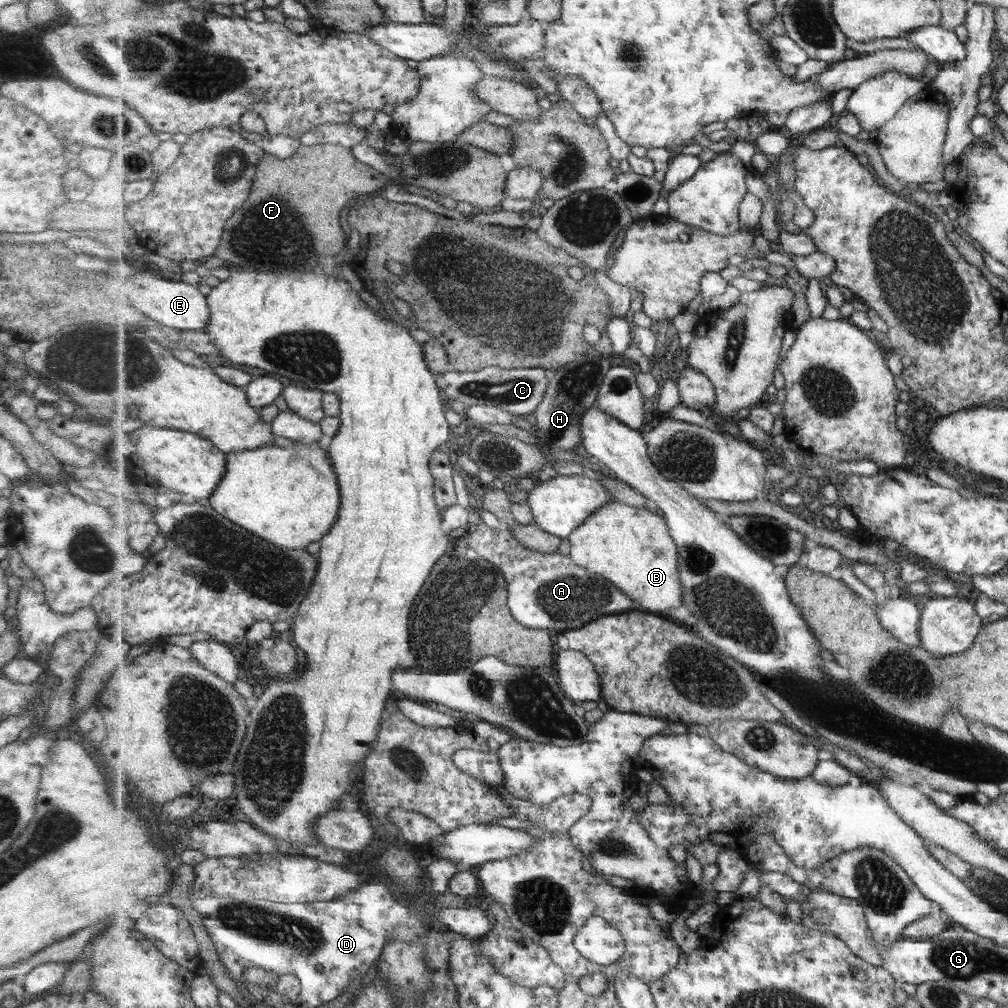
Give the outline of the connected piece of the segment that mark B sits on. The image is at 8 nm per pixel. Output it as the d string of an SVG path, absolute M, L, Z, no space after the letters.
M612 499L581 523L568 540L575 564L610 580L640 603L643 612L669 612L683 604L679 547L664 516Z

